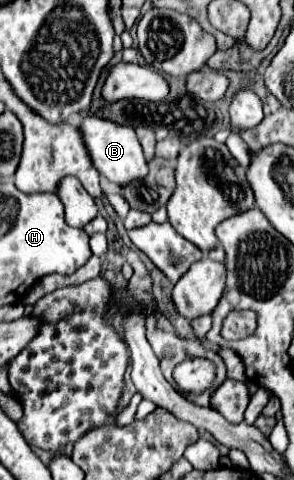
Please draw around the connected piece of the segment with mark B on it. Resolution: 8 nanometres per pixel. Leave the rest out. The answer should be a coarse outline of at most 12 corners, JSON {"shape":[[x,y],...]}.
{"shape":[[88,115],[80,123],[94,167],[114,185],[148,165],[132,127]]}

